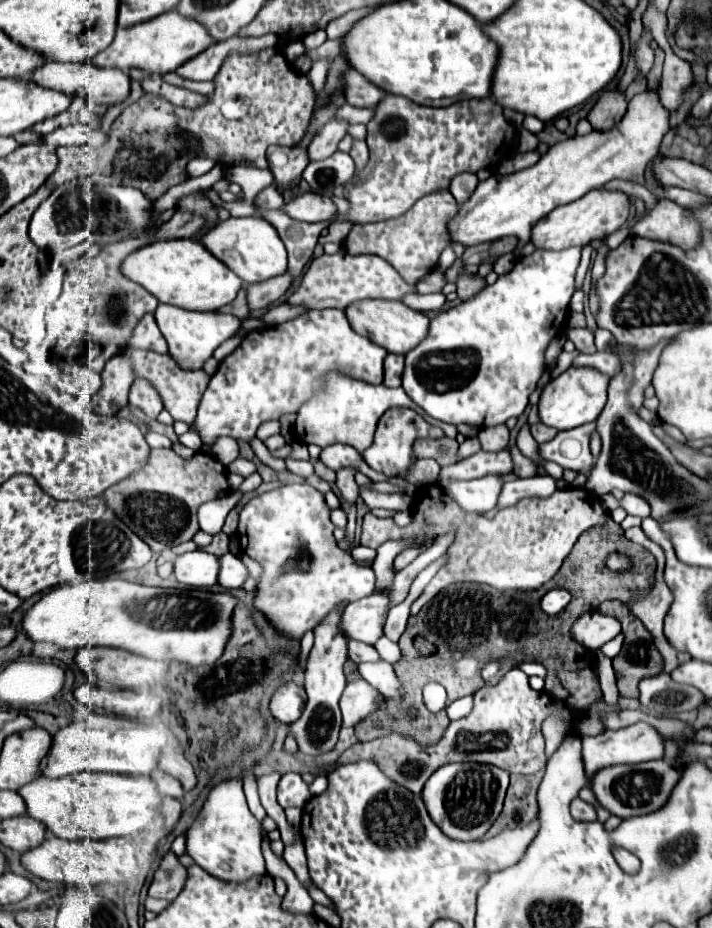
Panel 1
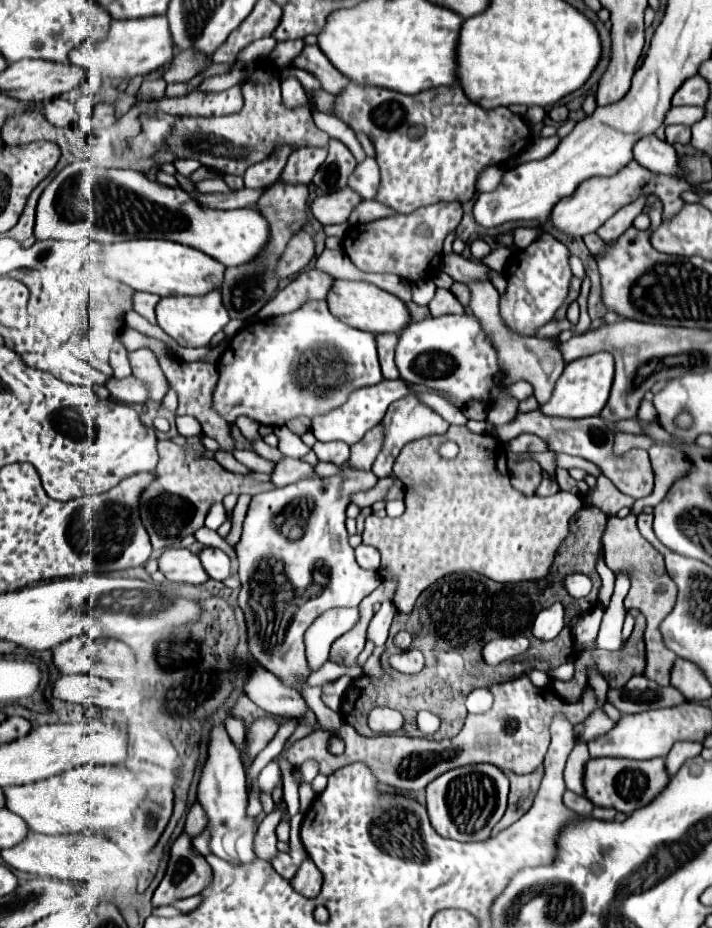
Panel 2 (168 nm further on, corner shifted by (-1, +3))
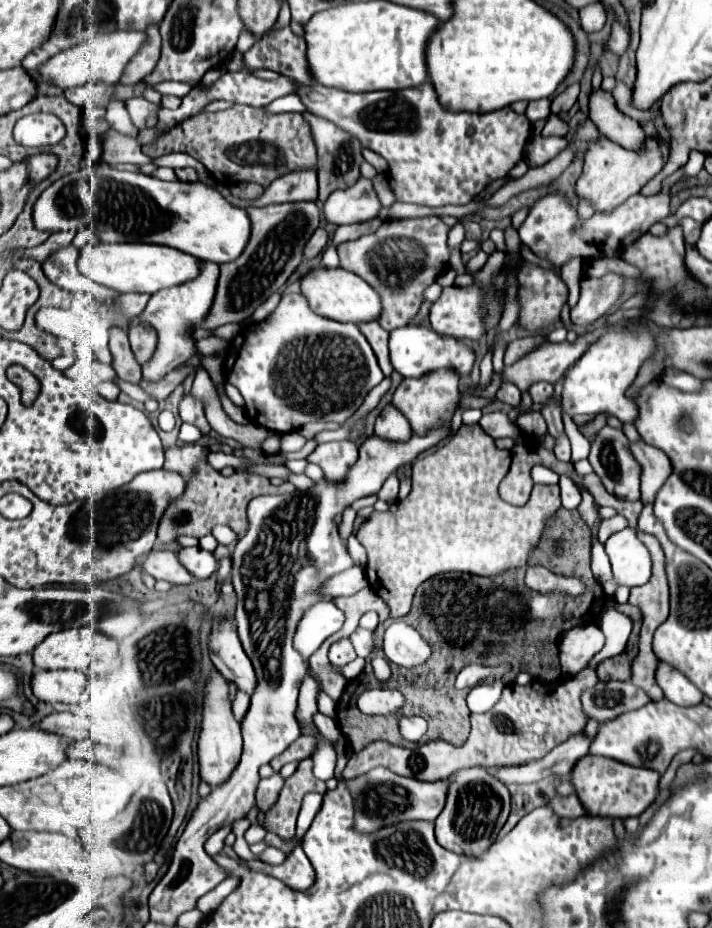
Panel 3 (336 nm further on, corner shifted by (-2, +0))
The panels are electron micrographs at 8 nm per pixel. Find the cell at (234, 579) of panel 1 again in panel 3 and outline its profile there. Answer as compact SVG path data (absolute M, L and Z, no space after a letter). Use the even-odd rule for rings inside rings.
M182 548L178 552L180 556L180 562L198 578L198 580L204 580L204 578L210 578L216 570L218 570L218 560L212 552L208 550L202 550L202 548Z

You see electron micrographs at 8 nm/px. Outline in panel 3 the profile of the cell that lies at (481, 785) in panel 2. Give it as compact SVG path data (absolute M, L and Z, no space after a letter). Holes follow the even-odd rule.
M468 768L454 772L448 784L446 804L440 816L436 818L436 840L444 848L468 854L468 856L480 856L484 850L488 850L500 828L504 826L508 812L510 812L510 792L508 788L486 768Z

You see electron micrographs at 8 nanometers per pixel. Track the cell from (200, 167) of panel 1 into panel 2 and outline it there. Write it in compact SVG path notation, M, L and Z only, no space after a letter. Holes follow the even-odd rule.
M179 159L179 161L175 161L173 165L175 165L175 169L177 169L183 177L191 177L191 173L201 167L199 161L191 161L191 159Z

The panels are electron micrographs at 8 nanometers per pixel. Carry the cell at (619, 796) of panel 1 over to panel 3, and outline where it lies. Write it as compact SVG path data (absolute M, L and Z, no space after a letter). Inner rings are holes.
M590 754L580 758L576 768L572 770L572 784L586 812L594 816L608 816L608 818L640 816L656 800L658 782L660 782L660 774L656 770L630 766L612 758L600 758Z

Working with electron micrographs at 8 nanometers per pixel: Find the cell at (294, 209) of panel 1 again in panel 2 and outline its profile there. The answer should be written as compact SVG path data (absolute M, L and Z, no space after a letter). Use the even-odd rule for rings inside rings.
M345 187L335 193L327 193L327 195L317 197L311 205L311 211L313 211L315 219L323 225L345 223L349 219L349 215L353 213L353 209L359 205L359 201L361 201L359 193Z

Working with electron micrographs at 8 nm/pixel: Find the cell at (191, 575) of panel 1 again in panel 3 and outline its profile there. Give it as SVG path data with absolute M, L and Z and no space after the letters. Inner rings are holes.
M152 550L142 562L142 570L152 574L156 580L166 580L170 584L192 584L194 576L180 564L178 554L170 550Z

